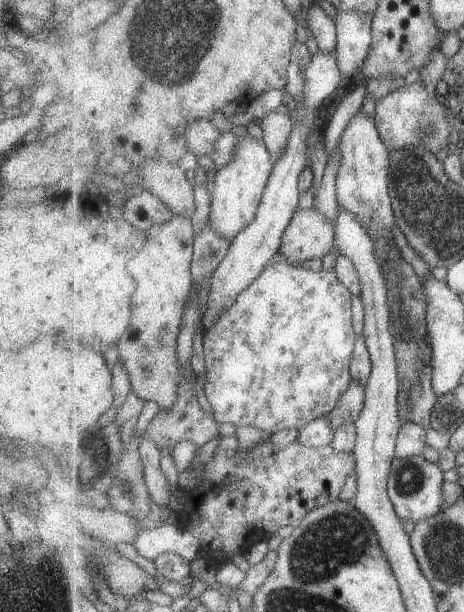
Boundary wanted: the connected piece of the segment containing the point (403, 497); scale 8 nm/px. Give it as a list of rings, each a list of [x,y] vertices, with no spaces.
[[[421,454],[405,456],[405,458],[396,456],[391,464],[388,494],[397,508],[399,518],[403,521],[411,520],[416,526],[417,522],[440,514],[443,502],[445,502],[443,482],[443,470],[436,463],[428,462]]]

